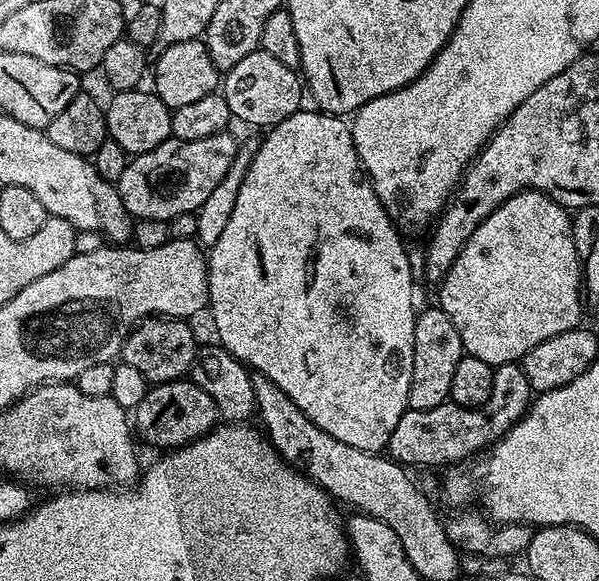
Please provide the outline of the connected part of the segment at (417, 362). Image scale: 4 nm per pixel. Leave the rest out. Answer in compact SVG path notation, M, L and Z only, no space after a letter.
M440 307L426 309L414 318L412 371L410 372L409 408L440 407L450 400L452 378L456 376L456 363L464 356L460 331L452 327L452 319Z

